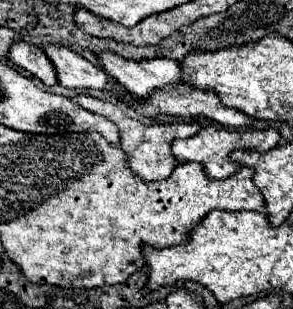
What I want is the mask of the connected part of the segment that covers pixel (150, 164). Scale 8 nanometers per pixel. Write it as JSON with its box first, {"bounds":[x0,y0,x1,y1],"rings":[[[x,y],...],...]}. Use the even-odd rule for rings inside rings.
{"bounds":[73,96,199,180],"rings":[[[75,96],[73,98],[79,106],[83,106],[85,110],[93,112],[93,114],[101,114],[105,116],[107,120],[115,122],[119,126],[119,134],[121,134],[121,140],[119,140],[119,148],[127,154],[127,168],[139,176],[141,180],[163,180],[167,178],[173,168],[175,168],[175,156],[171,152],[171,142],[175,138],[189,138],[189,136],[195,136],[199,132],[199,124],[193,122],[193,124],[187,124],[187,122],[177,122],[177,124],[151,124],[151,126],[145,126],[129,116],[125,116],[115,104],[109,104],[109,102],[103,102],[99,98],[93,98],[93,96]]]}

